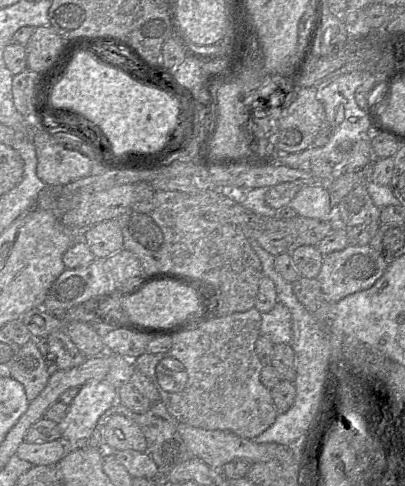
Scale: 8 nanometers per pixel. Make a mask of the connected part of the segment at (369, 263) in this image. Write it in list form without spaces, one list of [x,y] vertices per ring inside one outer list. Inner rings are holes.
[[[349,245],[341,251],[335,251],[324,256],[316,280],[320,284],[324,298],[331,303],[337,303],[348,295],[372,287],[383,275],[387,266],[387,262],[369,245]]]

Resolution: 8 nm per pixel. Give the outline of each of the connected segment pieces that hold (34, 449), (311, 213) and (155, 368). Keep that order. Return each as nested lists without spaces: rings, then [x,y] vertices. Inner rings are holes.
[[[63,439],[46,443],[29,443],[23,441],[17,448],[16,455],[34,466],[57,465],[69,449]]]
[[[302,186],[288,206],[298,216],[312,219],[333,219],[335,211],[327,187],[323,186]]]
[[[253,307],[246,312],[236,312],[226,316],[200,321],[192,327],[182,329],[169,336],[172,338],[172,346],[167,352],[158,354],[144,352],[135,359],[130,360],[132,360],[135,369],[141,372],[153,383],[159,393],[160,401],[165,405],[168,413],[179,423],[185,423],[205,430],[231,431],[240,437],[253,439],[267,430],[275,422],[278,415],[278,411],[272,400],[271,389],[265,387],[260,381],[260,373],[264,365],[260,362],[255,352],[255,342],[261,335],[261,316],[262,314]]]

